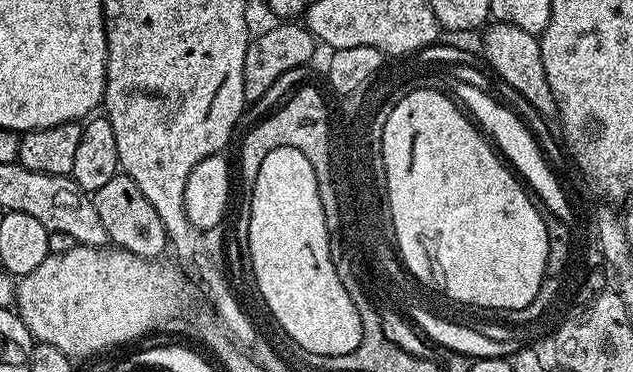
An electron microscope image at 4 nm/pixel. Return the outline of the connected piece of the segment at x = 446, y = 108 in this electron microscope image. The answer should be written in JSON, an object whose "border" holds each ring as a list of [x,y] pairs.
{"border":[[[429,88],[411,90],[402,94],[391,109],[386,127],[383,129],[381,149],[383,165],[386,168],[390,215],[393,218],[396,239],[395,248],[408,274],[417,275],[419,282],[442,291],[447,298],[454,299],[457,303],[470,303],[473,307],[498,307],[504,313],[523,309],[523,305],[529,303],[529,295],[537,291],[537,279],[544,275],[542,266],[545,257],[548,256],[548,235],[544,217],[540,210],[537,211],[536,205],[529,200],[530,192],[523,186],[522,180],[502,162],[498,152],[491,146],[490,140],[475,126],[474,120],[443,93]]]}

